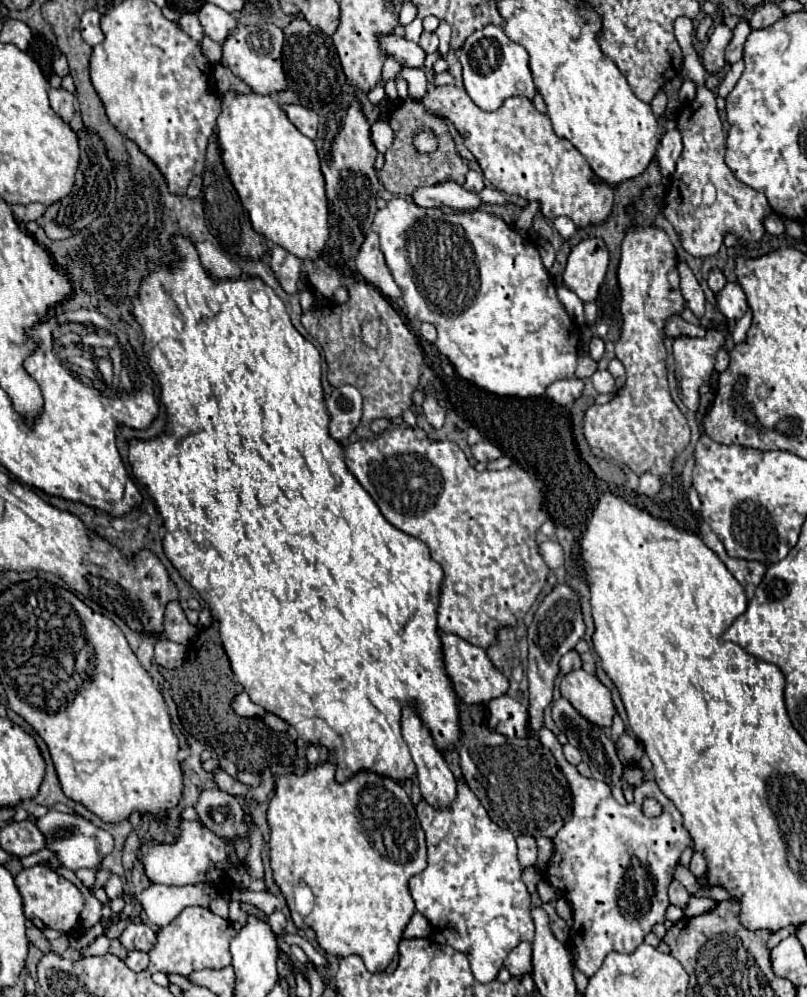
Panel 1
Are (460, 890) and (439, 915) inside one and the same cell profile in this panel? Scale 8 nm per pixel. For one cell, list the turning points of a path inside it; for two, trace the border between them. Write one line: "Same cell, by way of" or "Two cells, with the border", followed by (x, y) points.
Same cell, by way of (450, 894), (445, 897), (443, 915)

